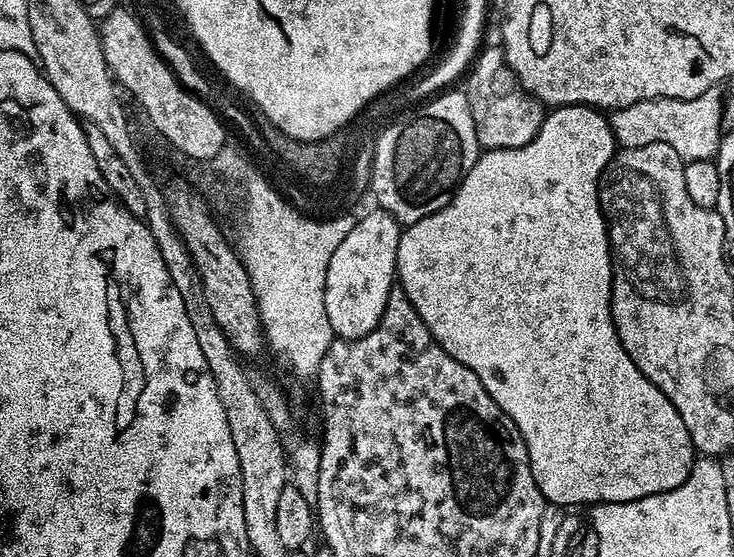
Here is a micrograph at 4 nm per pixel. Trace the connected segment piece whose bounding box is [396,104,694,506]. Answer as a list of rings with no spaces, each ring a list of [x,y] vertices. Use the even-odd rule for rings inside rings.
[[[587,104],[556,106],[540,122],[536,137],[526,146],[517,148],[490,148],[481,151],[474,166],[456,185],[452,201],[442,210],[407,225],[401,231],[397,248],[396,275],[399,287],[410,298],[414,310],[430,330],[430,334],[462,366],[474,370],[486,386],[490,398],[512,419],[514,426],[526,442],[530,458],[530,470],[538,490],[542,490],[545,501],[550,504],[613,504],[634,502],[654,494],[662,494],[682,486],[694,463],[692,439],[686,430],[686,422],[674,410],[670,398],[634,366],[630,354],[618,338],[618,330],[612,317],[612,248],[608,244],[608,226],[600,209],[600,177],[616,155],[618,145],[612,132],[609,117],[603,111],[590,108]]]

